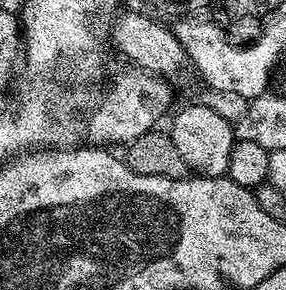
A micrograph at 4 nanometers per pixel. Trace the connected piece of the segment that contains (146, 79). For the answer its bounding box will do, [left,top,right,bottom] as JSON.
[86,66,172,146]

